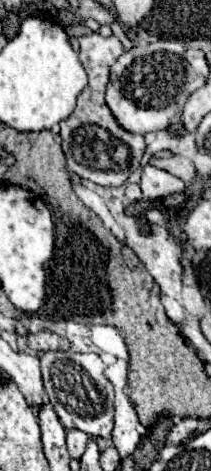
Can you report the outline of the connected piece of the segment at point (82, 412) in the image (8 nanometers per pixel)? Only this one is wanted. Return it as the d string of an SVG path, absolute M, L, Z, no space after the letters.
M49 350L41 354L41 372L45 394L65 428L83 430L89 436L111 436L113 430L113 386L103 376L99 354L75 354L65 350Z

